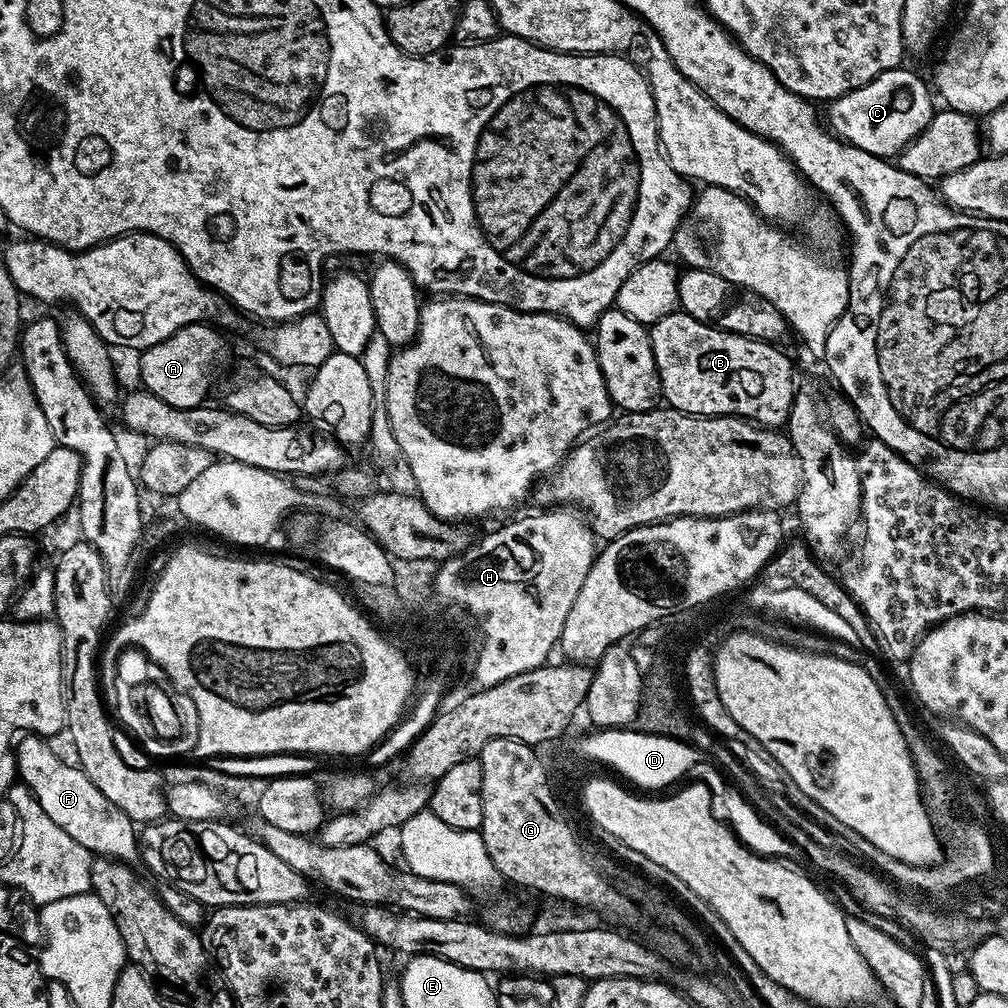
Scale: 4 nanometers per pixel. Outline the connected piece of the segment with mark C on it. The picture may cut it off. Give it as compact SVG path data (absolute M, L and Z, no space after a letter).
M907 66L886 70L866 86L858 86L831 101L827 105L827 127L847 144L866 150L866 154L881 158L899 157L900 151L932 121L933 93L925 84Z

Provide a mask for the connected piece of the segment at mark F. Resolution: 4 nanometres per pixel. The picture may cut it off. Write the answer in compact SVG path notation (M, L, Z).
M24 734L19 738L20 745L17 748L15 745L14 748L19 779L32 791L32 797L36 799L38 806L42 806L42 810L46 810L46 815L54 821L54 826L62 826L62 830L66 830L66 834L70 834L70 838L74 838L74 842L78 842L81 848L91 852L93 857L121 862L132 862L132 859L135 861L138 856L138 828L134 821L125 812L118 810L118 806L114 806L114 802L110 802L106 794L102 794L102 790L94 786L94 782L90 782L88 775L79 766L75 763L67 764L62 757L56 756L47 739L35 734Z

